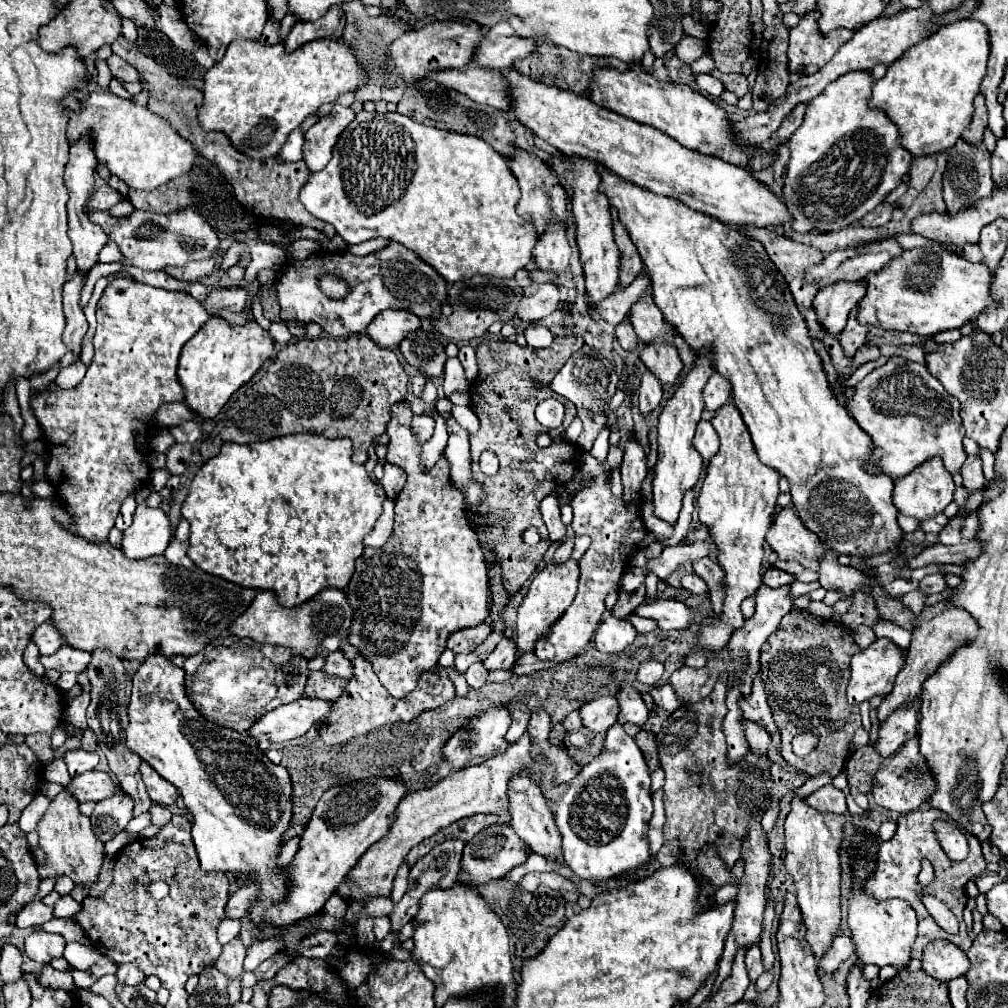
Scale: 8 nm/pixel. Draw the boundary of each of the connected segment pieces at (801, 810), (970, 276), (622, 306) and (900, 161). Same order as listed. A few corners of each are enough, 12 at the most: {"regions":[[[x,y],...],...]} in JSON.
{"regions":[[[792,798],[784,866],[806,942],[838,936],[840,846],[848,818]],[[942,246],[866,276],[860,322],[934,336],[998,308],[992,272]],[[640,272],[632,284],[616,290],[590,314],[616,326],[632,304],[650,288],[650,278]],[[872,72],[808,102],[788,140],[792,228],[858,222],[914,156]]]}

